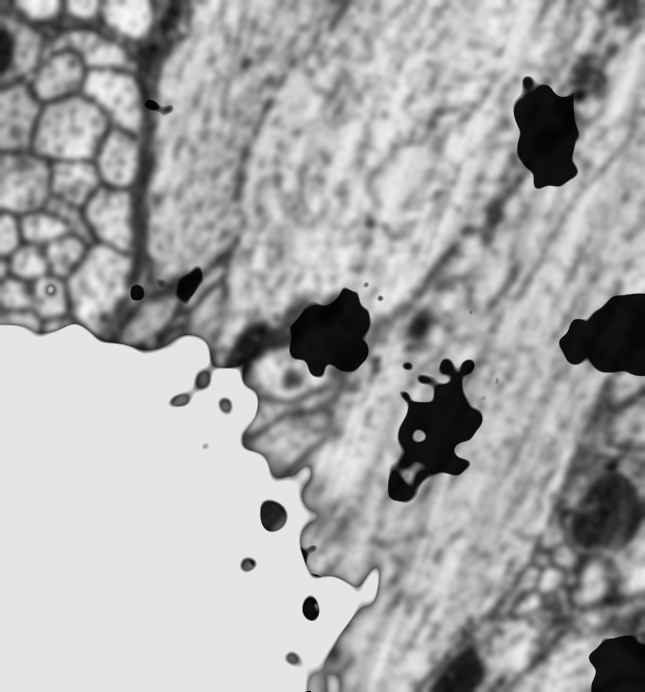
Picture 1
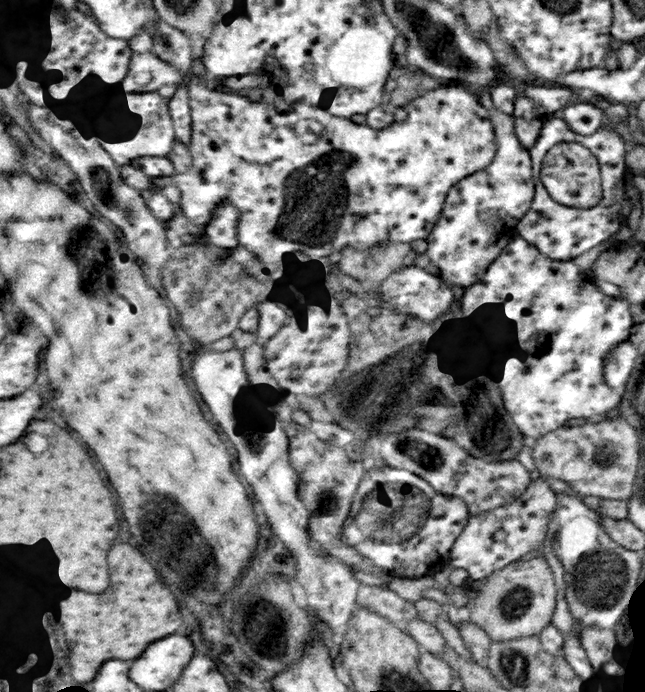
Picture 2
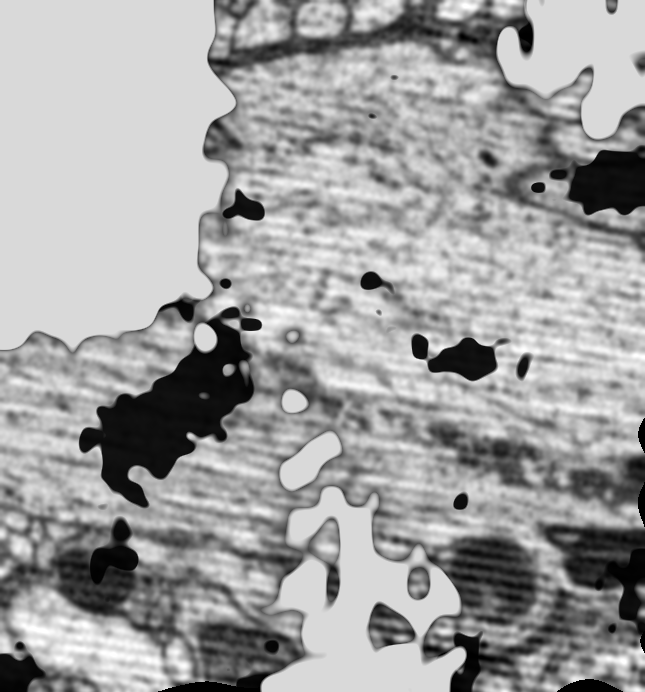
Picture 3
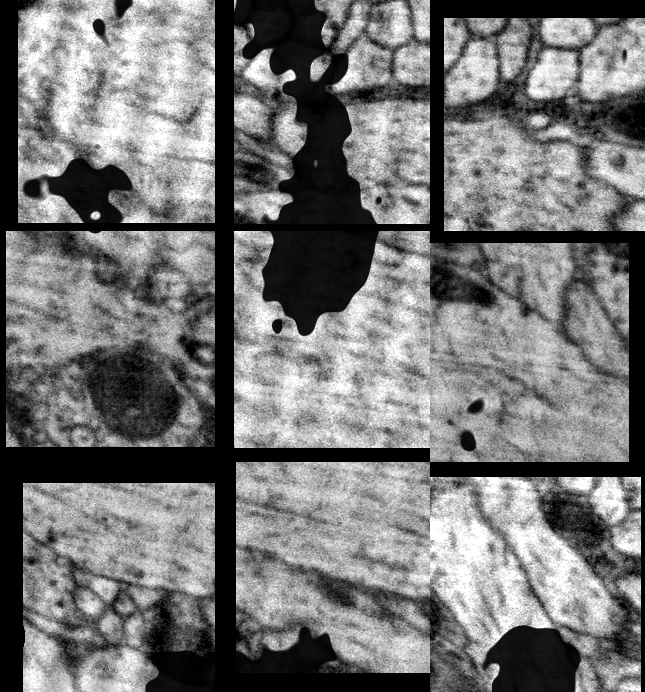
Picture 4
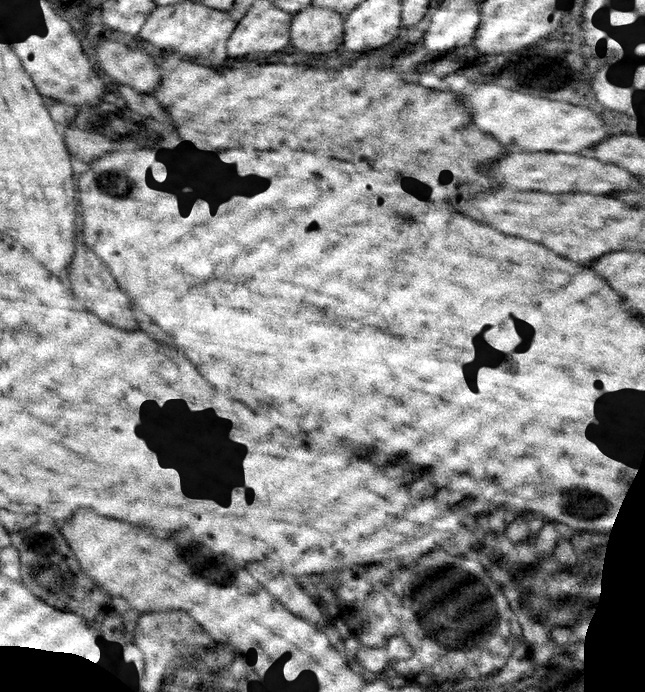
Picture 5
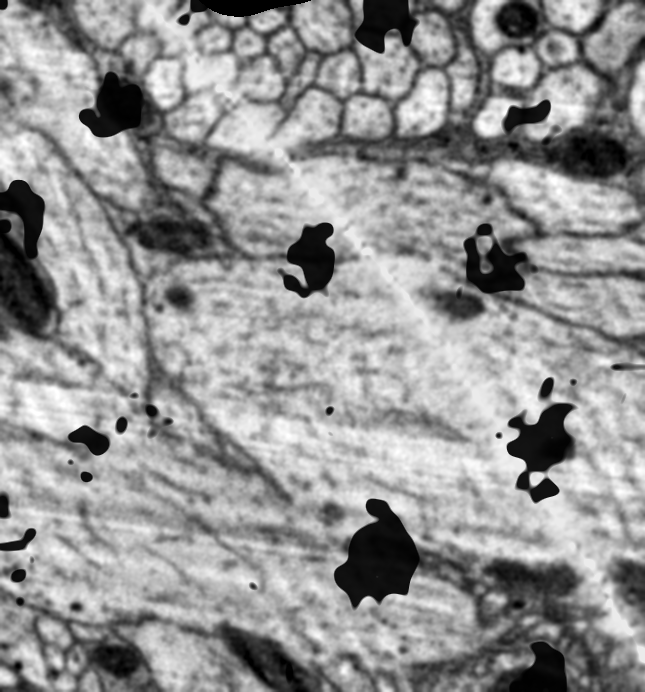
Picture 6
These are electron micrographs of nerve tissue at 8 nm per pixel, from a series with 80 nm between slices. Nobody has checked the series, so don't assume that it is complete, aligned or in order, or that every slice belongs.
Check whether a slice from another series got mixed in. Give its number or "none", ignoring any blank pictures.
2

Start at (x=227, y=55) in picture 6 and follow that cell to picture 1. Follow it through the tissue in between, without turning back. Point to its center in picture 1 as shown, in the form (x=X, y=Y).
(x=51, y=299)

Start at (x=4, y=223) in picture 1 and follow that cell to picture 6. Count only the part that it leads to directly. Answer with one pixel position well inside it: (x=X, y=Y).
(x=265, y=18)

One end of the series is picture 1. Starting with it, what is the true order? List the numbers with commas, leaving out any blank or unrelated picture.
1, 3, 4, 5, 6

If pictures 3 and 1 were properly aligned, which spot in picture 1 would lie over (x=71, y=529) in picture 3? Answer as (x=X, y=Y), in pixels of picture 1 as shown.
(x=552, y=527)

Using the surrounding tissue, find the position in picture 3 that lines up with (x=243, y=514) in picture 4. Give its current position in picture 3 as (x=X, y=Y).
(x=155, y=484)

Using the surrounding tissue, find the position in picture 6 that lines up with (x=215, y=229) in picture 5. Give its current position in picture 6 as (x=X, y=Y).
(x=286, y=339)

